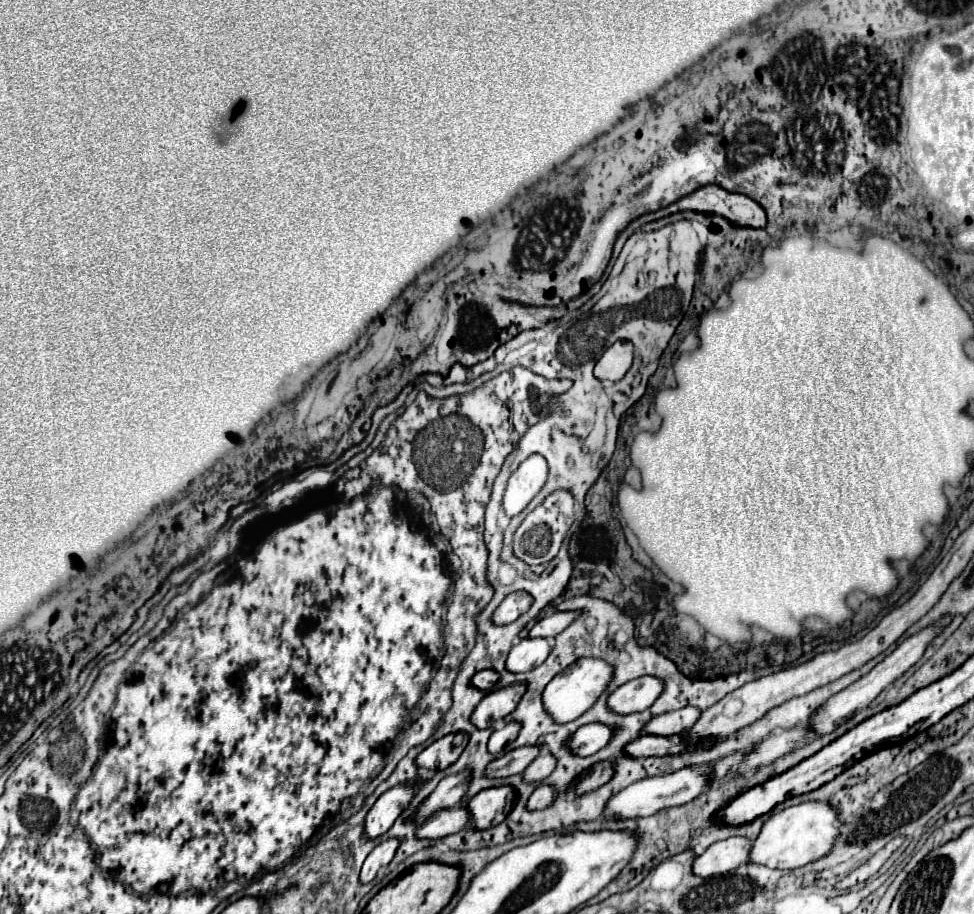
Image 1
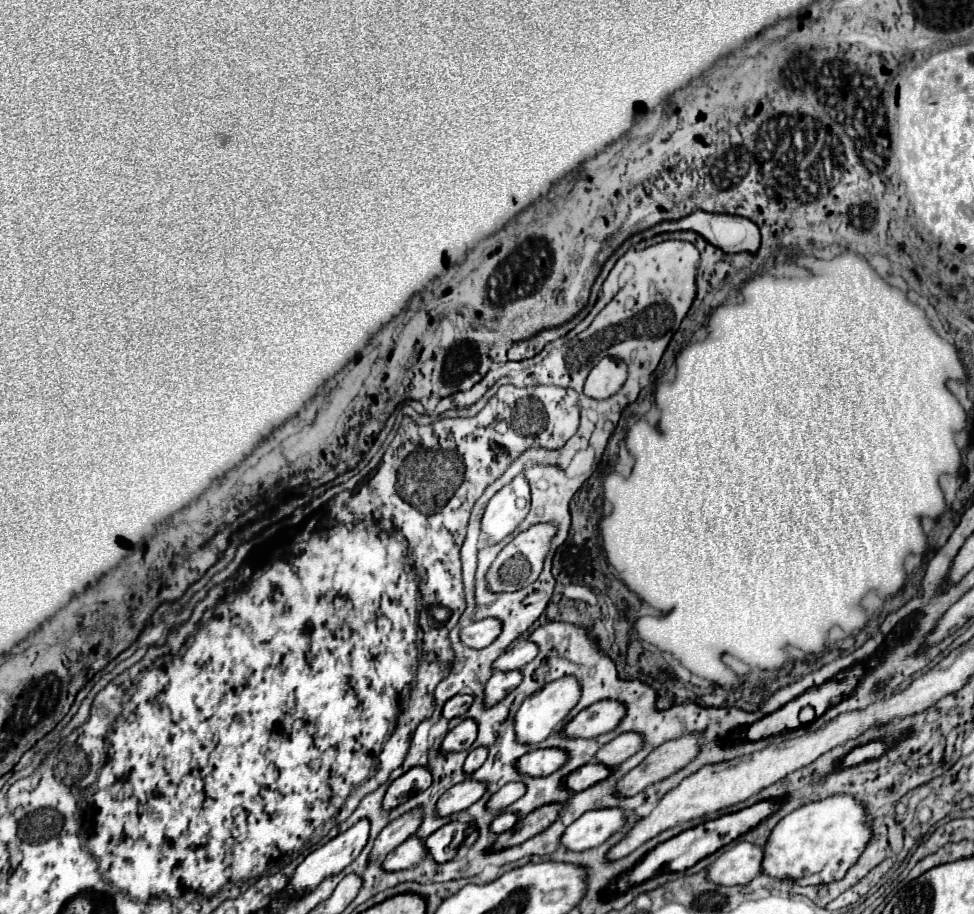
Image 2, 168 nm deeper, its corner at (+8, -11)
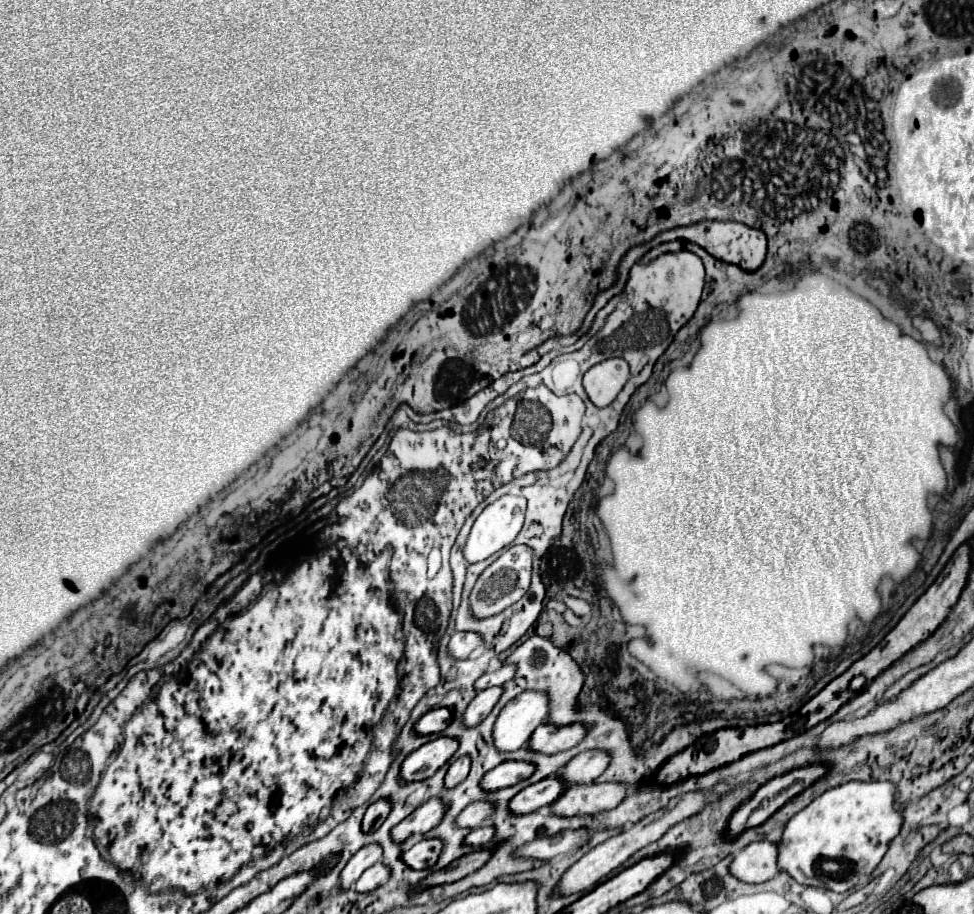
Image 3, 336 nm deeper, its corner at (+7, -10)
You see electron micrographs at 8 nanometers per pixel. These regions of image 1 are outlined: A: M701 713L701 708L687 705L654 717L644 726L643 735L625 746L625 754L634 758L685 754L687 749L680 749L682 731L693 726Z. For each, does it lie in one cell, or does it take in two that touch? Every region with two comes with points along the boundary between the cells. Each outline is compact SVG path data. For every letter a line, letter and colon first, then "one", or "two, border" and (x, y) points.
A: two, border (643, 734), (651, 733), (663, 736), (666, 734), (680, 734)

